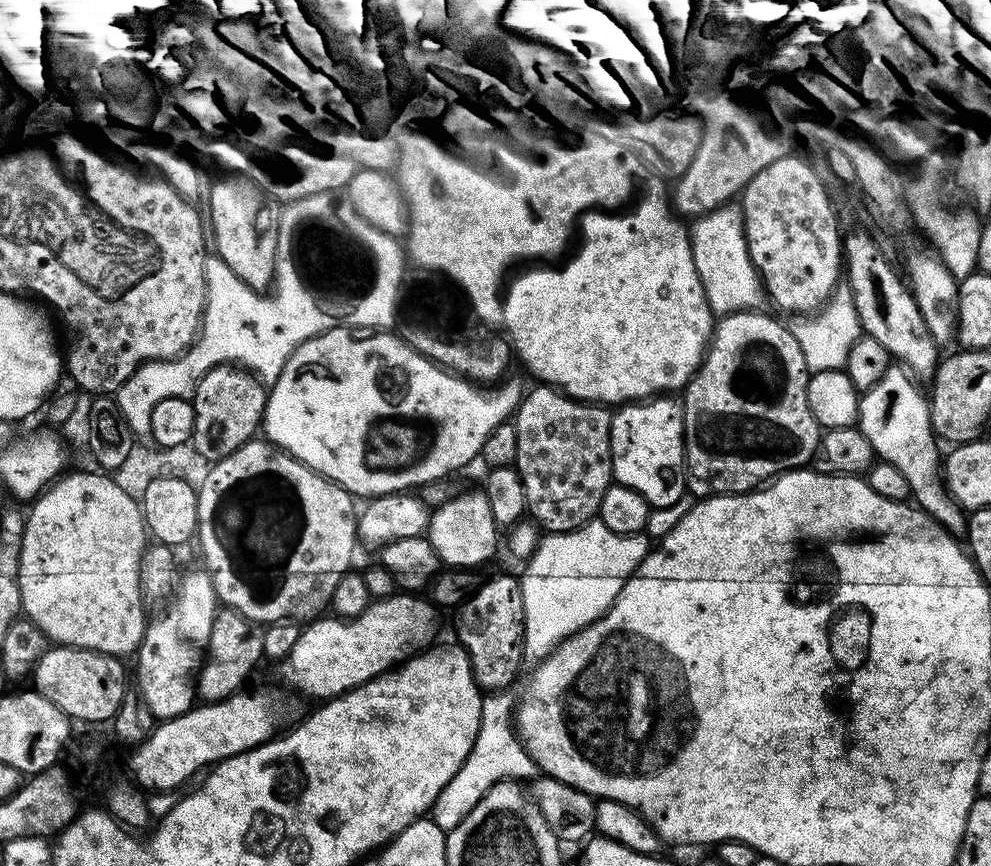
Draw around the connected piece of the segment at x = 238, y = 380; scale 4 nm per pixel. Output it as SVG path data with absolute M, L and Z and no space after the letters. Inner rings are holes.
M219 364L201 378L191 397L194 430L191 443L202 457L215 462L234 454L257 435L268 401L265 385L243 366Z

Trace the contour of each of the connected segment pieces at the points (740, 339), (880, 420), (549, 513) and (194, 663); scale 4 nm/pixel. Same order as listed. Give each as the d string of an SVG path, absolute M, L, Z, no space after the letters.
M745 310L729 312L721 315L715 321L712 339L704 353L699 368L688 379L682 389L682 407L684 409L684 482L687 491L696 498L710 496L730 496L742 492L751 492L780 475L781 472L791 472L803 469L813 463L814 457L820 451L822 429L814 414L808 408L808 377L810 370L806 366L806 358L802 358L802 346L798 346L798 338L794 338L791 327L772 316L767 316L764 310Z
M889 366L878 382L874 382L869 388L863 389L860 396L860 408L856 412L858 427L860 433L866 438L866 442L870 442L873 453L879 459L890 462L890 466L895 466L906 478L908 491L915 507L922 509L929 518L939 522L947 532L951 532L953 536L960 538L966 532L966 513L952 499L947 488L944 487L942 479L942 452L936 449L938 437L932 431L932 419L928 414L929 401L926 399L925 393L923 396L916 389L915 383L917 384L917 381L903 367Z
M536 386L523 393L514 413L518 430L518 458L515 467L526 490L527 515L545 533L573 532L593 523L600 515L602 494L614 482L612 451L610 450L610 426L613 409L586 400L574 400L571 396L551 386Z
M203 567L200 568L179 577L170 599L163 605L164 613L145 627L144 639L140 641L135 657L139 699L144 701L157 721L188 712L198 700L198 673L204 663L218 611L212 577Z

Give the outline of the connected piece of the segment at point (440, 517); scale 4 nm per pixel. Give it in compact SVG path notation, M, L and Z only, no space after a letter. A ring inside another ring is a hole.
M460 490L429 515L426 539L431 542L441 565L448 567L449 564L454 568L452 570L469 570L486 563L495 554L496 532L498 525L494 522L494 513L490 510L490 502L486 502L484 491Z

